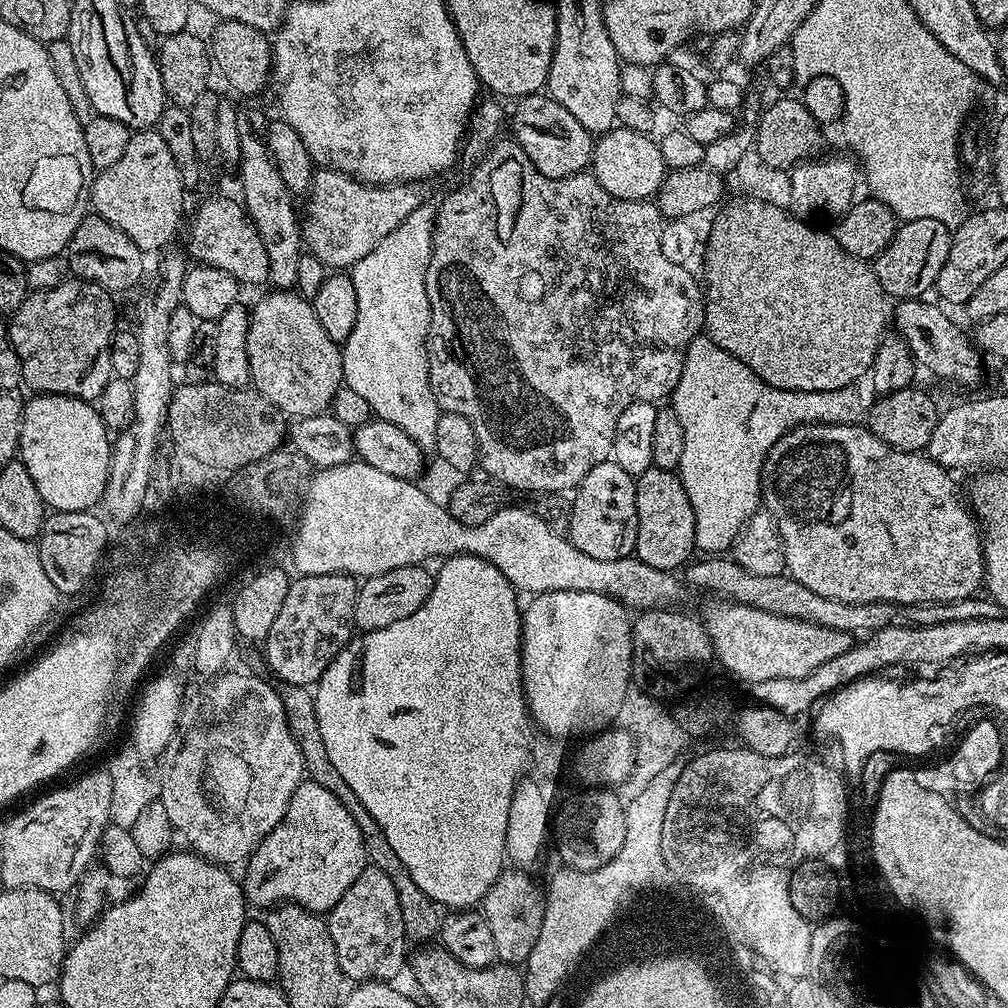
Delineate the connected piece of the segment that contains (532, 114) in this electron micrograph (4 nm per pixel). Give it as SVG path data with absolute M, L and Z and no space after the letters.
M547 94L525 96L513 112L510 112L511 139L524 151L526 158L546 178L566 178L583 173L591 165L594 147L593 133L588 132L582 123L574 118L556 100Z

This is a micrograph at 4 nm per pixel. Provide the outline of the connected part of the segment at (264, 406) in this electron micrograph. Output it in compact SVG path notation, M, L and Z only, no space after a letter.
M215 382L181 384L181 388L179 385L172 394L166 432L172 435L172 448L179 445L180 449L191 452L205 468L221 468L225 474L235 474L285 443L285 417L259 392L248 388L227 388Z

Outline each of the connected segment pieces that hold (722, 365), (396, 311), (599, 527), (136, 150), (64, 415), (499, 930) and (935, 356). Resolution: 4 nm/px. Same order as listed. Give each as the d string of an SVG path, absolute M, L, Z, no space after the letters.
M707 334L695 336L686 350L686 362L682 366L682 378L670 397L670 407L678 414L682 430L686 434L686 447L682 450L682 462L678 469L684 483L690 506L694 510L694 534L696 547L704 554L724 554L731 549L736 535L761 507L760 471L768 451L797 424L855 424L866 416L866 400L856 393L855 387L821 392L791 392L770 386L746 366L734 354L722 350Z
M424 203L398 226L370 254L350 268L354 282L354 294L358 294L358 318L350 338L343 341L344 384L366 398L373 417L385 420L398 430L410 434L421 450L432 450L436 446L438 418L442 411L434 398L428 373L428 327L430 326L430 302L426 298L426 266L430 266L432 253L432 230L436 221L436 208Z
M609 458L602 461L582 482L576 485L574 495L571 497L568 509L568 530L567 537L572 545L582 554L590 554L590 558L602 558L603 560L613 560L614 558L626 558L633 555L636 550L636 539L638 538L638 506L636 505L636 480L622 466L618 466L616 461Z
M136 130L133 131L122 158L118 158L114 166L101 168L95 173L90 204L95 215L110 222L110 226L118 226L118 230L122 230L122 234L126 234L126 238L130 238L130 242L134 242L134 246L138 246L141 252L151 254L167 249L171 245L168 243L175 238L176 231L180 228L180 219L184 216L184 195L186 189L178 174L178 166L174 166L174 158L166 147L166 142L162 142L160 131Z
M36 394L24 405L20 419L20 447L18 458L26 466L38 494L42 494L45 505L58 512L86 512L95 509L104 499L108 485L108 475L112 465L112 445L109 429L105 428L102 418L95 407L87 400L73 396L50 396Z
M510 868L501 872L482 901L482 911L493 931L497 959L513 966L523 965L530 956L545 917L543 889L529 877L527 871Z
M927 299L901 300L894 308L894 328L905 346L912 353L912 358L921 369L929 368L936 376L941 376L944 380L949 380L952 384L976 384L980 380L980 359L982 353L976 347L973 337L968 336L943 312L945 309L939 303L927 304Z

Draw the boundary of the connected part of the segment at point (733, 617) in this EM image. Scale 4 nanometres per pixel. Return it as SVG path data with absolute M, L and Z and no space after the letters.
M720 602L717 608L709 610L702 623L715 659L720 659L721 666L730 675L745 680L748 686L774 678L806 678L806 674L818 670L818 666L830 662L830 658L846 654L854 643L854 637L842 630L770 614L748 604Z

